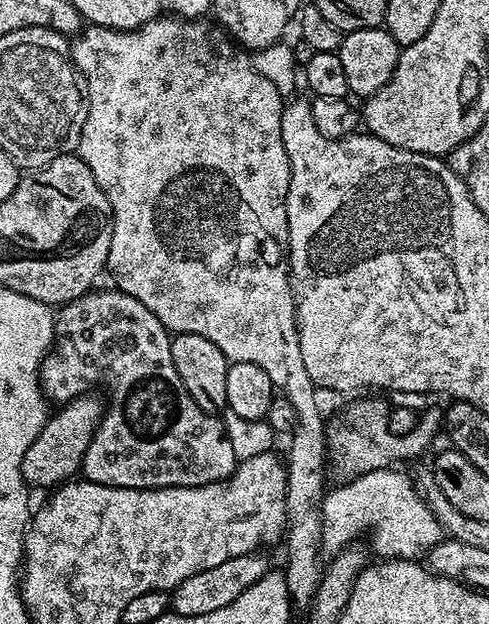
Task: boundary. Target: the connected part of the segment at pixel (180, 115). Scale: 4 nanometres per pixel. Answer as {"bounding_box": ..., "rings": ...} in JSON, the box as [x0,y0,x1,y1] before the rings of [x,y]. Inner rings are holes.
{"bounding_box":[68,16,328,608],"rings":[[[177,16],[154,18],[150,22],[145,22],[139,30],[113,30],[107,26],[87,25],[73,39],[68,50],[69,57],[74,59],[74,66],[84,76],[90,105],[76,153],[84,160],[84,164],[88,164],[96,184],[100,184],[104,196],[108,196],[108,204],[112,208],[114,227],[106,264],[109,273],[114,273],[114,278],[118,281],[115,282],[117,289],[125,294],[136,296],[136,300],[140,300],[140,304],[144,304],[144,308],[151,310],[165,324],[167,330],[174,334],[204,336],[204,340],[212,340],[212,344],[216,344],[216,348],[224,352],[227,362],[247,362],[264,368],[264,372],[268,372],[268,380],[272,380],[275,391],[280,392],[281,397],[283,394],[287,404],[294,409],[298,431],[290,442],[290,459],[287,457],[284,462],[288,517],[284,543],[286,542],[287,548],[290,549],[286,554],[284,573],[293,605],[306,608],[316,596],[318,582],[321,581],[324,573],[323,563],[318,563],[318,554],[320,555],[322,550],[322,500],[327,489],[328,432],[326,428],[322,428],[322,410],[318,407],[319,387],[314,385],[312,376],[308,376],[308,368],[304,368],[304,356],[300,356],[298,312],[288,261],[290,233],[286,197],[290,187],[290,161],[288,152],[284,148],[282,135],[284,95],[278,91],[276,84],[271,84],[264,76],[260,76],[260,72],[256,72],[249,53],[230,54],[231,39],[221,29],[213,29],[210,30],[206,20],[183,20]]]}

